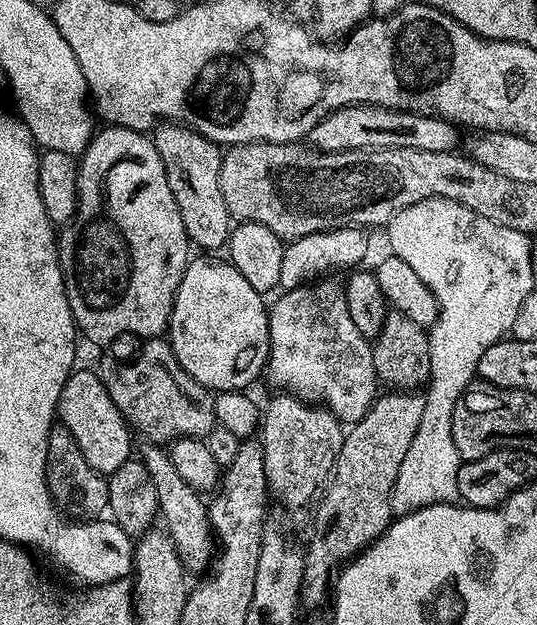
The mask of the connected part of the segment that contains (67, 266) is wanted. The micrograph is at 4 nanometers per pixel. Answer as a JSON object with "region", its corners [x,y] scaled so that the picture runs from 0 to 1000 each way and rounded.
{"region":[[[197,198],[188,205],[175,211],[171,226],[149,246],[143,341],[112,368],[106,381],[125,485],[132,491],[136,517],[156,544],[160,539],[181,552],[196,552],[223,533],[250,533],[261,542],[292,542],[313,528],[322,480],[356,416],[356,387],[283,218],[227,200]]]}

